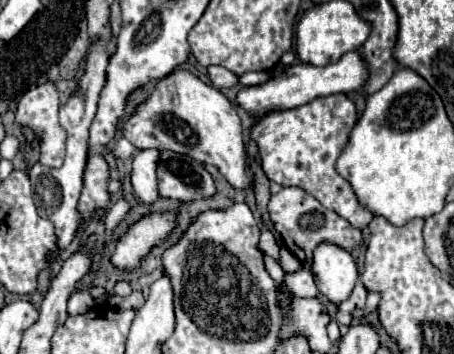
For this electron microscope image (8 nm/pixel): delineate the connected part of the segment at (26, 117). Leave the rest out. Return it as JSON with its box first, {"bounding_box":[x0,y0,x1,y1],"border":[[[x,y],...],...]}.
{"bounding_box":[16,82,66,168],"border":[[[44,82],[28,90],[16,108],[16,122],[40,134],[40,140],[32,142],[32,146],[40,150],[40,162],[52,168],[62,164],[66,142],[66,132],[58,122],[58,102],[56,86]]]}

